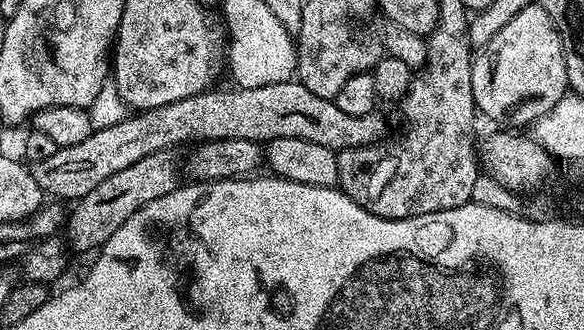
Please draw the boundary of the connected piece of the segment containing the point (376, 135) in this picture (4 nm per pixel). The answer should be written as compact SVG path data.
M297 79L267 83L267 87L250 89L229 87L226 93L217 88L167 103L163 107L142 109L126 115L111 127L94 129L87 139L83 139L83 143L58 147L51 159L43 159L32 166L35 183L39 183L41 190L50 198L75 203L87 195L87 191L99 187L103 179L115 175L115 171L124 171L126 167L131 167L131 163L139 163L139 159L144 159L146 155L155 155L155 151L173 149L188 141L200 143L251 139L268 143L276 137L290 137L303 139L307 143L319 143L336 151L380 145L387 137L385 121L380 117L380 112L374 111L362 117L347 115L347 111L339 111L336 100L319 98Z

